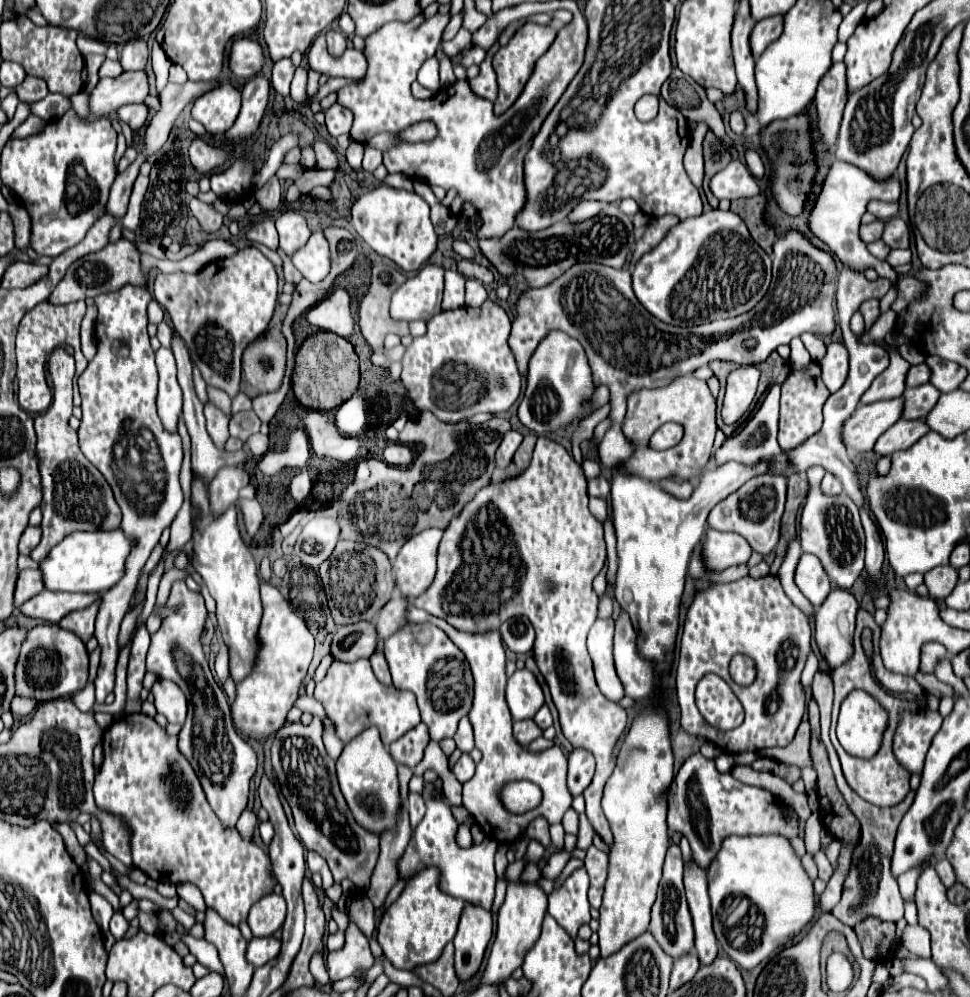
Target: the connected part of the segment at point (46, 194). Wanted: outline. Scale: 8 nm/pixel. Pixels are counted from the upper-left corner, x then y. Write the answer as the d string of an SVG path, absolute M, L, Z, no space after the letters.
M75 111L51 121L37 135L9 139L1 153L1 181L21 199L31 217L31 249L57 257L77 245L105 213L115 169L117 131L109 119L85 123Z

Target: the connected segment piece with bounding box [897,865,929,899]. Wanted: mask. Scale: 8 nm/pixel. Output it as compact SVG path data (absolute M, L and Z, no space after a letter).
M917 865L917 869L909 869L901 877L897 877L903 899L913 899L915 897L915 883L917 883L917 877L921 875L921 871L925 867L929 867L929 865Z

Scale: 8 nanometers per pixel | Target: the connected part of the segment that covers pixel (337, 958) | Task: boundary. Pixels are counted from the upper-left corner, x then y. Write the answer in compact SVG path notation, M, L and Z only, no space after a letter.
M351 923L345 935L345 947L341 951L333 951L327 955L329 977L331 981L345 979L353 975L357 969L369 969L373 965L373 953L365 935Z

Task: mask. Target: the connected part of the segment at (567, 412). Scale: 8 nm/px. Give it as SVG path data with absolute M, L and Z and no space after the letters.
M551 331L531 357L527 387L519 403L519 419L525 427L537 431L539 435L571 431L571 423L577 423L589 415L583 411L583 403L593 395L593 391L591 367L579 341L561 331Z

